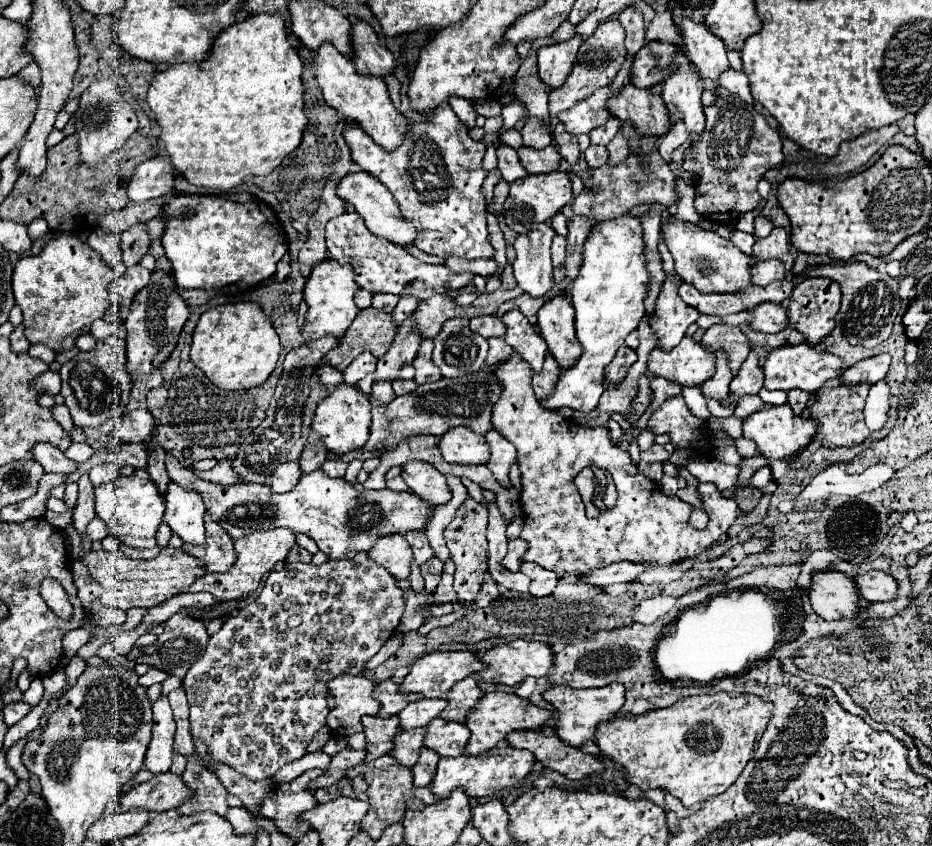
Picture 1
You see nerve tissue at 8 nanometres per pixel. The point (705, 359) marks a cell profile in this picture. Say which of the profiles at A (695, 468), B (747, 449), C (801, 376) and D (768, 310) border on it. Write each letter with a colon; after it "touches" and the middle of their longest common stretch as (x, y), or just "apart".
A: apart
B: apart
C: apart
D: apart

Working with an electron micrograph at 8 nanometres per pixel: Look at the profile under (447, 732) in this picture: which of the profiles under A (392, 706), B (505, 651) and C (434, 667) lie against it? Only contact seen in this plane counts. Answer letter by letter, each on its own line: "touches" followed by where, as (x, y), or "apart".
A: apart
B: apart
C: apart

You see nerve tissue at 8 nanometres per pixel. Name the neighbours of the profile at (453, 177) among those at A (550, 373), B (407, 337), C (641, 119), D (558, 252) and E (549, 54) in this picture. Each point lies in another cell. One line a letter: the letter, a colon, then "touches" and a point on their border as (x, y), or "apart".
A: apart
B: apart
C: apart
D: apart
E: apart

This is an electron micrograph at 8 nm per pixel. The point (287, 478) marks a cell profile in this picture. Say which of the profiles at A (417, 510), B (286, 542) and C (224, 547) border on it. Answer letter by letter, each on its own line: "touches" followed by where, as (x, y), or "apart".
A: touches (286, 491)
B: apart
C: apart

